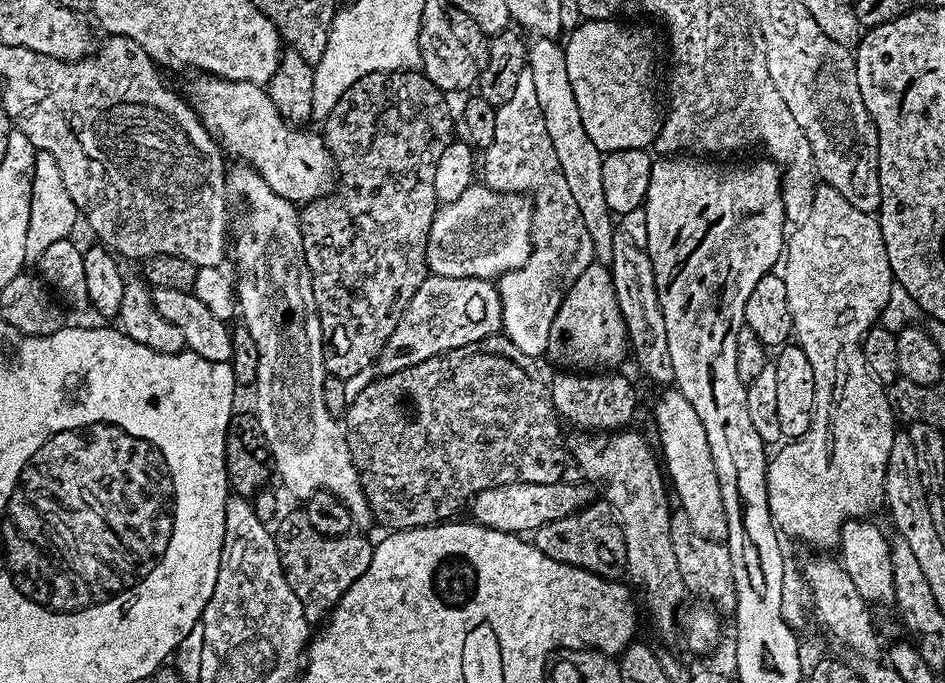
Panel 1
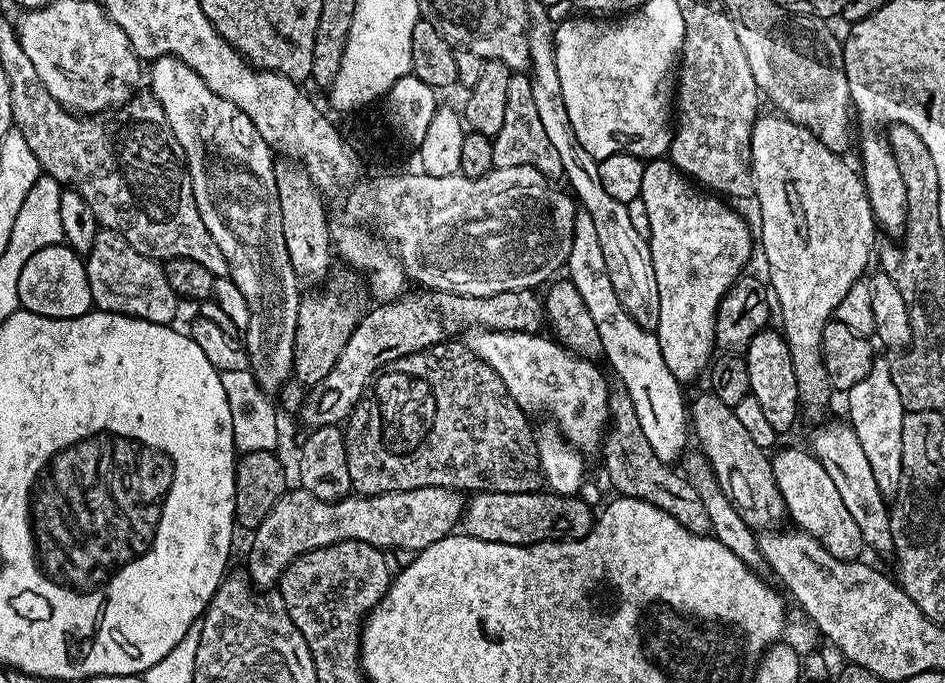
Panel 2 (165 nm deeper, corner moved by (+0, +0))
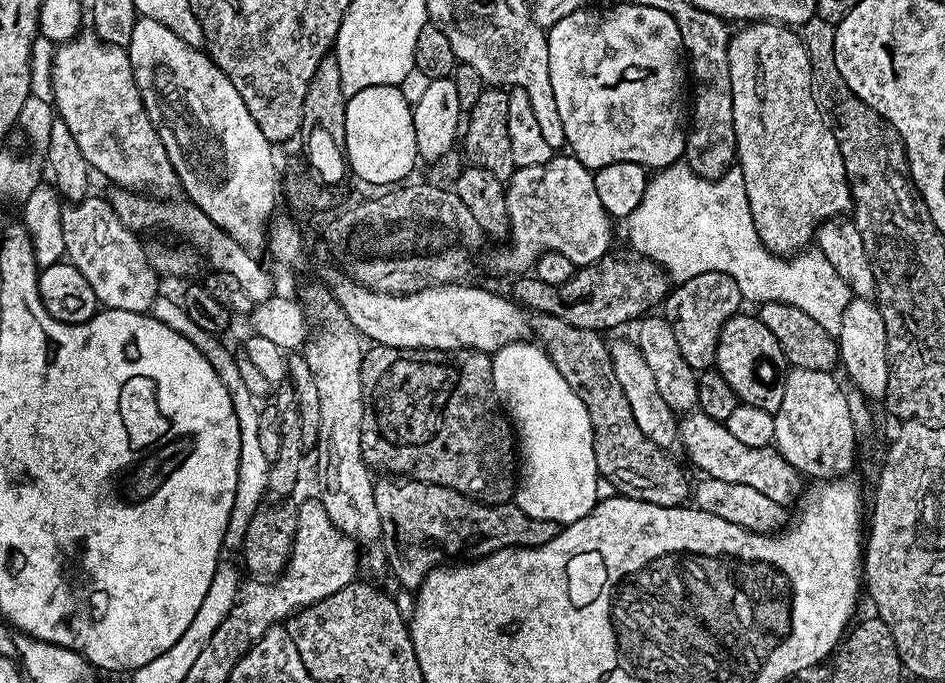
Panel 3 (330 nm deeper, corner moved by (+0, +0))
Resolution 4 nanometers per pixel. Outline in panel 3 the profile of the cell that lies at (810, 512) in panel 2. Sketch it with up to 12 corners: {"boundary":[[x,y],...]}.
{"boundary":[[693,410],[679,447],[704,476],[791,506],[800,471],[775,447],[745,446]]}

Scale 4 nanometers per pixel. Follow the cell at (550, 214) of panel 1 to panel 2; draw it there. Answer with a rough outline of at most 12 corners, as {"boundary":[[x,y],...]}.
{"boundary":[[513,74],[492,167],[563,177],[529,77]]}

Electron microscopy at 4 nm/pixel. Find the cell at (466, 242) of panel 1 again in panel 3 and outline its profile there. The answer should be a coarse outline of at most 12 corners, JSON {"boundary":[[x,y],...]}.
{"boundary":[[571,154],[506,181],[510,243],[492,256],[524,274],[557,252],[609,255],[613,217]]}

